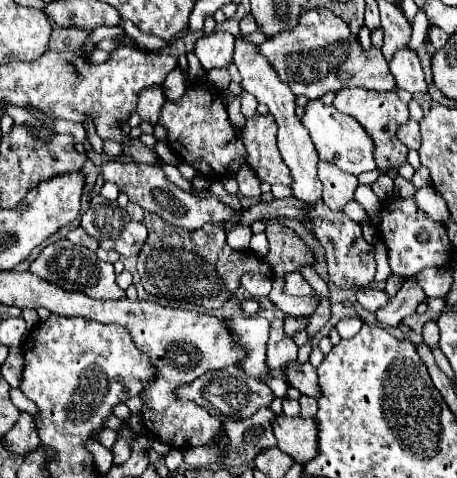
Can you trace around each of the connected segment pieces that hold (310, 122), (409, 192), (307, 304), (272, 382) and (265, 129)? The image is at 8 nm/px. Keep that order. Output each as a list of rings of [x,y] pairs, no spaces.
[[[311,99],[305,105],[301,123],[303,127],[307,127],[311,141],[319,153],[319,159],[333,161],[341,171],[351,175],[377,169],[377,163],[373,159],[373,139],[369,139],[369,133],[361,127],[361,123],[357,123],[357,119],[339,113],[333,105],[323,105],[321,99]]]
[[[395,177],[395,183],[397,183],[397,193],[399,193],[401,197],[413,197],[415,191],[417,191],[411,181],[405,181],[405,179],[401,179],[401,177]]]
[[[285,277],[281,279],[273,279],[273,289],[271,293],[267,295],[267,299],[281,311],[285,313],[287,317],[303,317],[303,315],[311,315],[315,311],[315,305],[317,301],[315,299],[301,299],[301,297],[291,297],[283,291],[283,285],[285,285]]]
[[[253,315],[253,317],[239,317],[239,319],[229,319],[229,329],[235,333],[235,337],[239,339],[239,343],[247,349],[247,357],[239,363],[239,367],[267,383],[271,387],[271,391],[275,393],[275,397],[287,397],[287,389],[289,385],[283,379],[277,377],[269,377],[269,369],[265,367],[265,349],[267,349],[267,339],[269,339],[269,321],[261,315]]]
[[[255,113],[251,119],[247,119],[243,127],[243,143],[245,151],[249,155],[249,167],[257,173],[257,177],[269,185],[281,183],[291,185],[291,173],[289,167],[283,163],[279,149],[277,149],[277,123],[273,115],[259,115]]]

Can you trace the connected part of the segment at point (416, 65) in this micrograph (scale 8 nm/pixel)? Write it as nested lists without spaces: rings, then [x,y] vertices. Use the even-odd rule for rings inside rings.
[[[397,51],[397,55],[393,55],[389,61],[389,69],[399,89],[405,89],[409,93],[427,93],[427,83],[423,79],[421,63],[415,51]]]

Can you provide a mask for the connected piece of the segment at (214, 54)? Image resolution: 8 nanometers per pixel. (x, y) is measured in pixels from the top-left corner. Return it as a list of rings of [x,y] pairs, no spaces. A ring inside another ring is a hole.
[[[215,31],[213,35],[201,37],[195,45],[195,55],[203,71],[227,67],[233,61],[233,45],[235,45],[235,37],[231,33]]]

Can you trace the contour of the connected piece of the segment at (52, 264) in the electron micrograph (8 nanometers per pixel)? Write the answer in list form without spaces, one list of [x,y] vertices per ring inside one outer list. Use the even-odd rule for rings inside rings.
[[[67,239],[47,245],[39,253],[39,257],[31,263],[29,271],[41,279],[49,279],[51,283],[61,285],[67,291],[79,291],[93,299],[109,299],[109,295],[113,295],[113,265],[99,261],[93,251],[81,245],[69,243]]]

